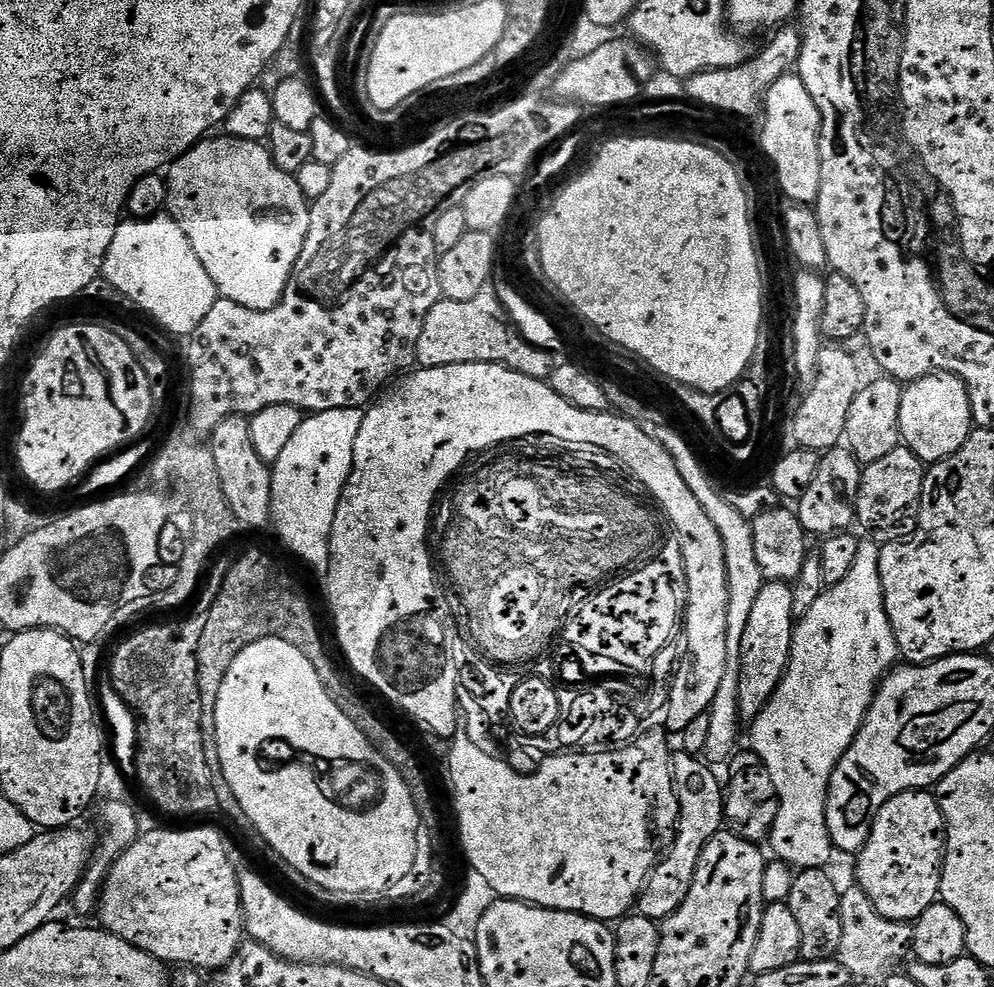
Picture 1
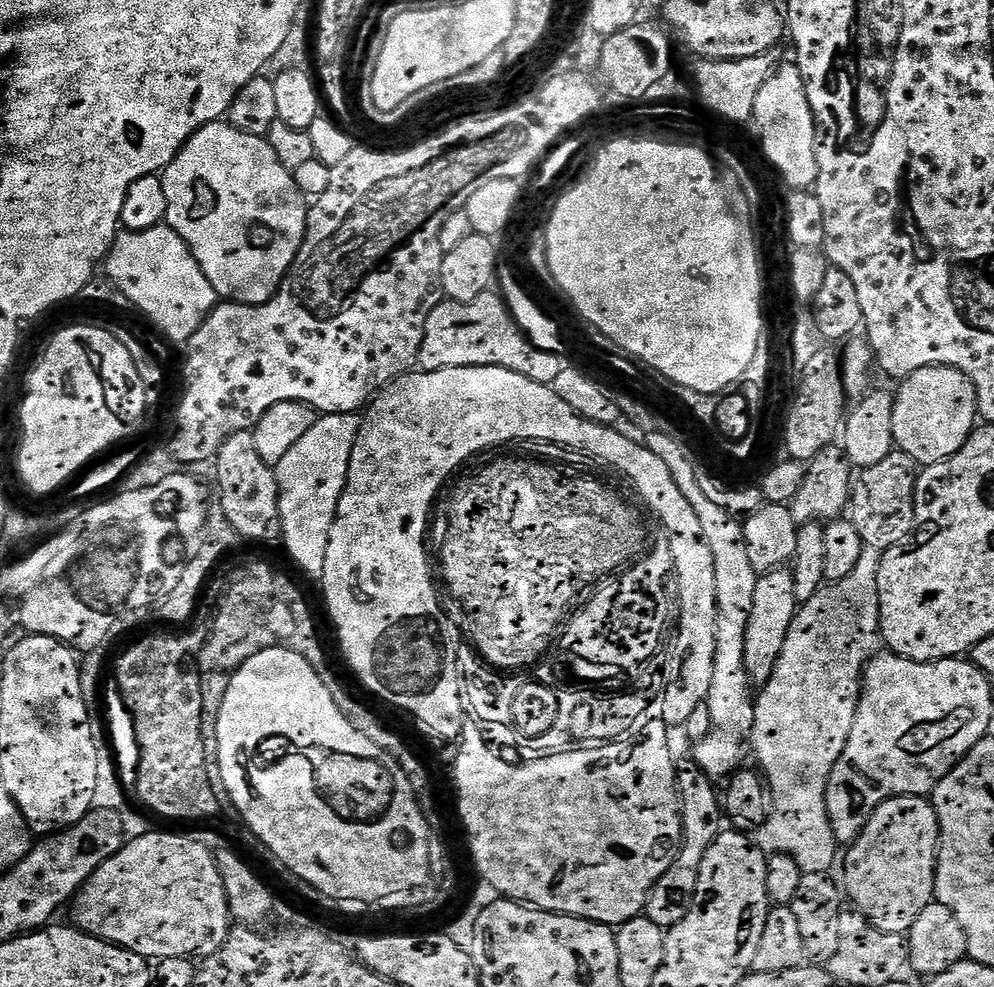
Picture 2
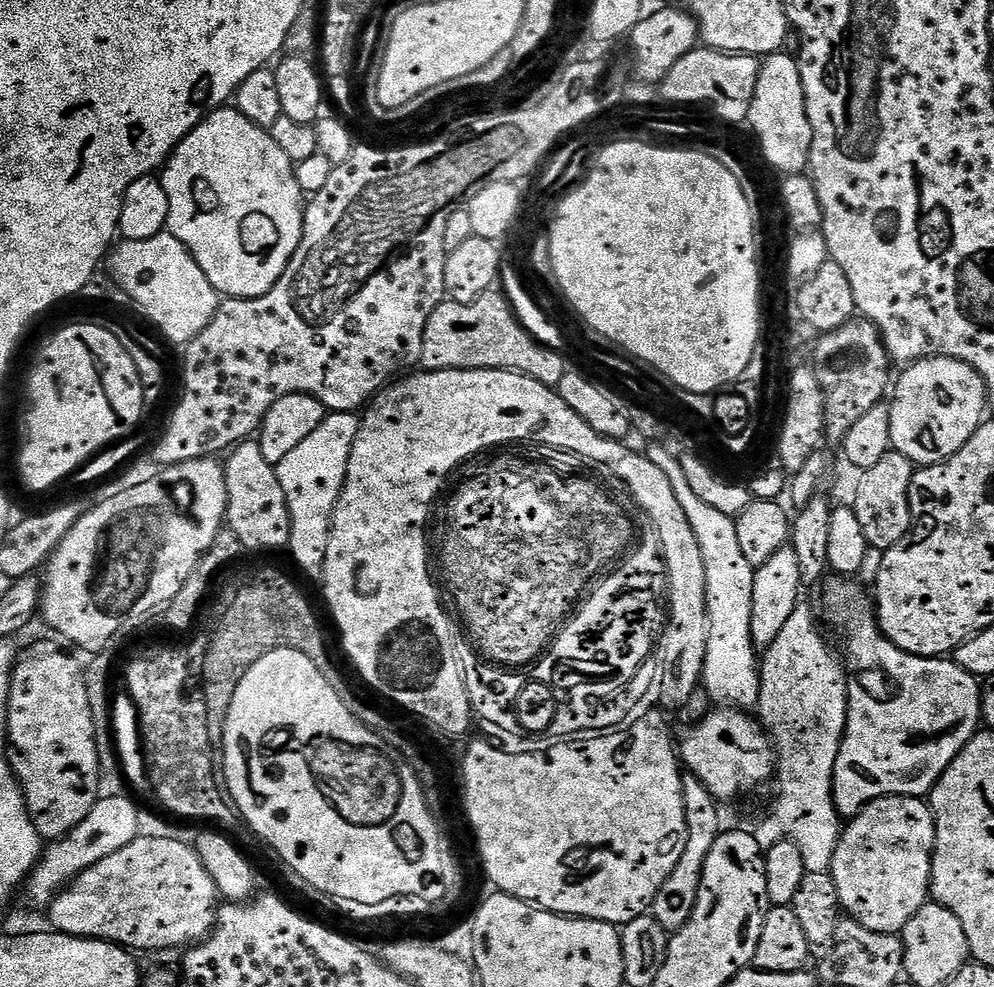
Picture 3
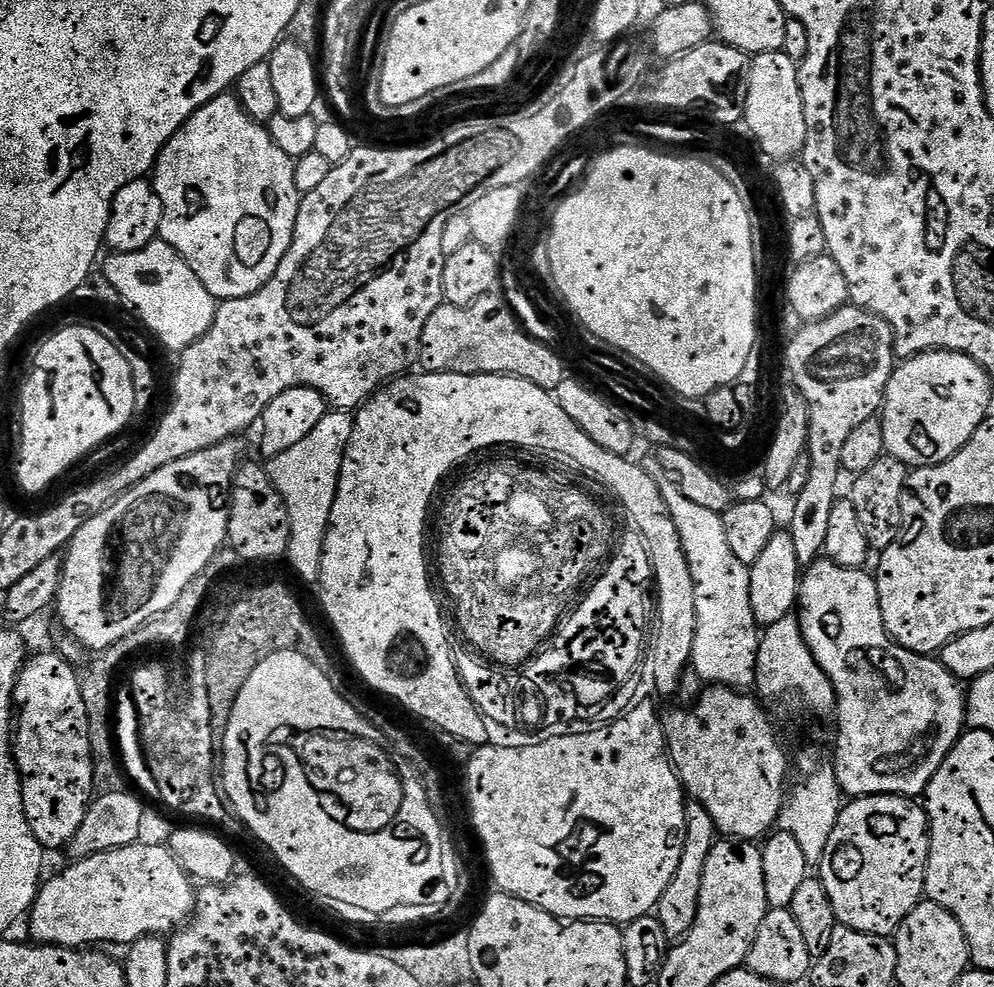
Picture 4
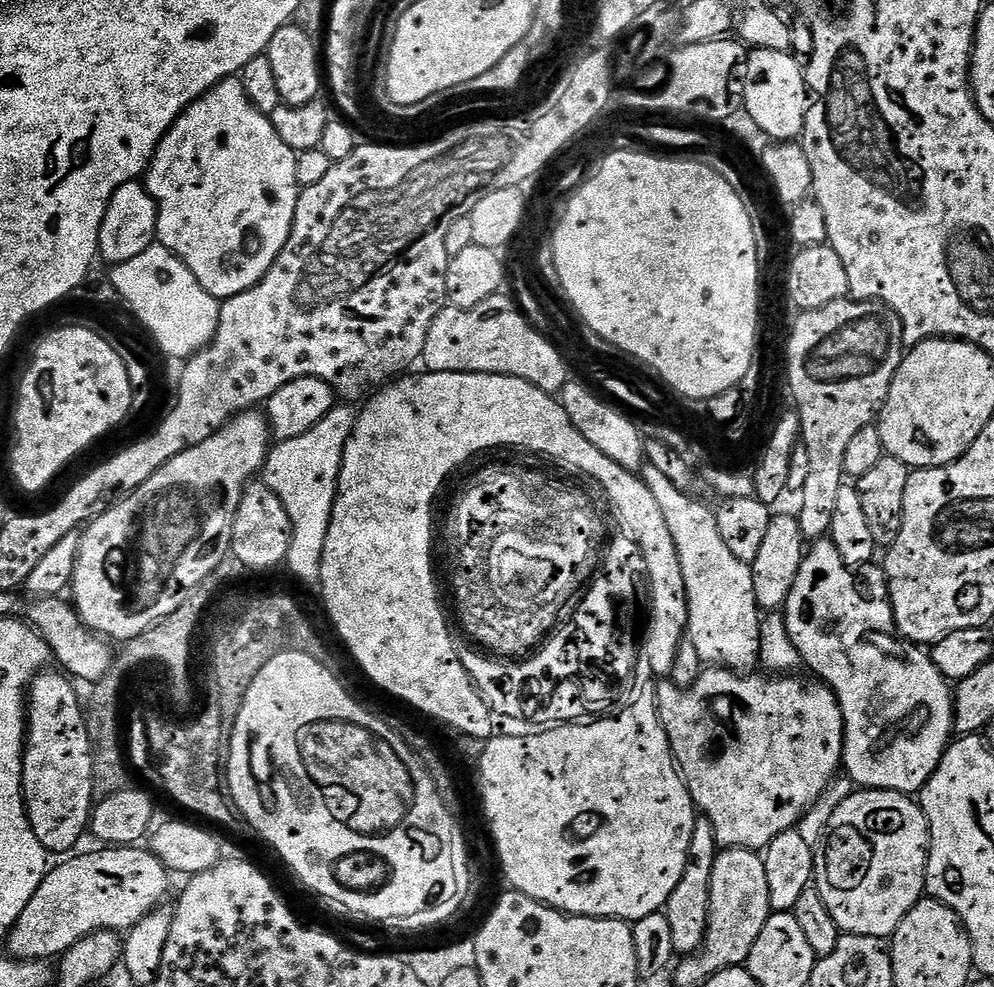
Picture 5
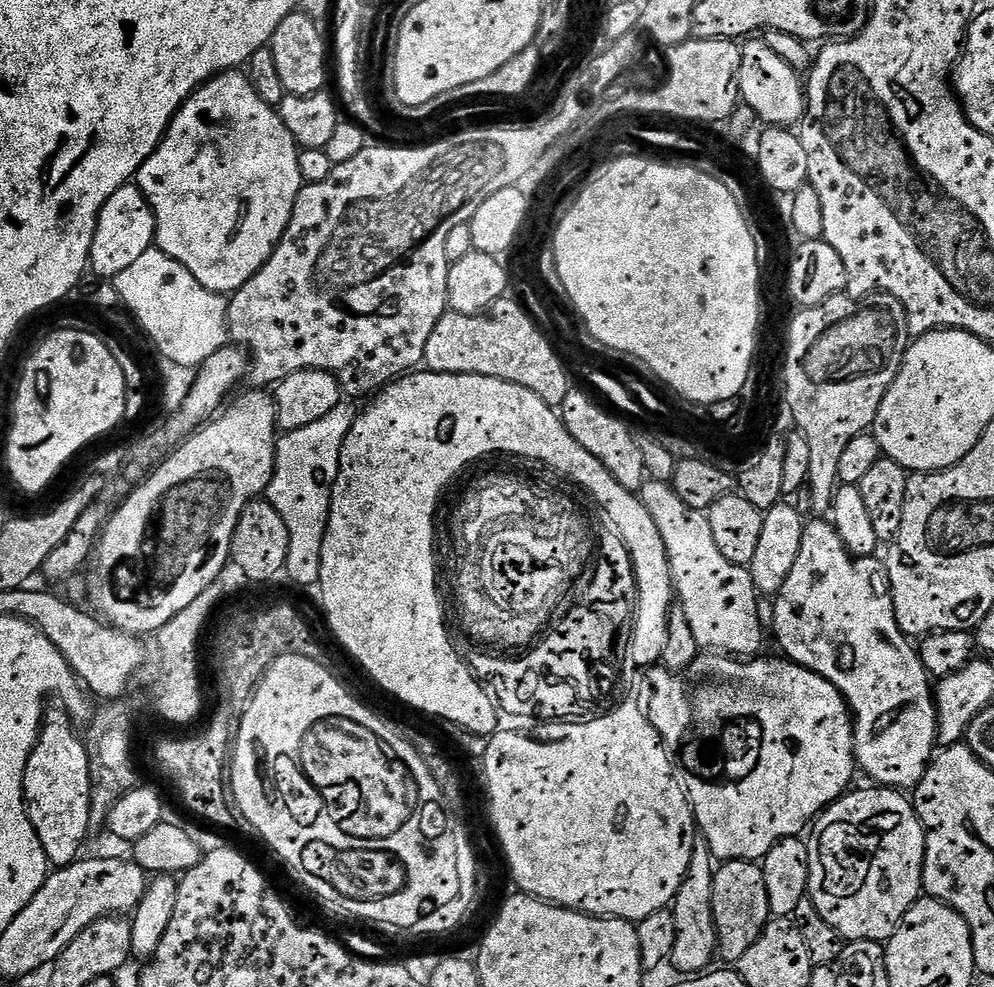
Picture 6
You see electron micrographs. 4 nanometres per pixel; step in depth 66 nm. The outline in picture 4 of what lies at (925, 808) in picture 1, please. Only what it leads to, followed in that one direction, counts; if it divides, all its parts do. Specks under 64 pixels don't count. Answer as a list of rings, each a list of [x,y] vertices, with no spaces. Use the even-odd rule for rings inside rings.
[[[861,796],[852,798],[841,807],[840,817],[830,834],[830,842],[826,846],[826,854],[818,866],[818,878],[826,886],[826,892],[830,894],[830,902],[834,902],[834,914],[837,921],[845,928],[862,930],[866,934],[878,934],[891,937],[899,928],[902,921],[914,910],[917,904],[925,899],[924,875],[928,865],[928,814],[915,799],[907,796]]]

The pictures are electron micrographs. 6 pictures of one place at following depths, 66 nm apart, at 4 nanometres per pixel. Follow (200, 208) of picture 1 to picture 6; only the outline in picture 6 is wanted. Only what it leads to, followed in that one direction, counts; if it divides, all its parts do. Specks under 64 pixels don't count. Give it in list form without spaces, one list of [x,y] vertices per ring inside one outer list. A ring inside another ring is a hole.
[[[243,71],[211,76],[177,110],[160,145],[134,177],[154,210],[155,247],[186,266],[206,290],[231,294],[246,286],[272,257],[290,222],[294,202],[305,185],[302,170],[298,170],[300,154],[301,149],[290,130],[286,130],[279,111],[262,102]]]

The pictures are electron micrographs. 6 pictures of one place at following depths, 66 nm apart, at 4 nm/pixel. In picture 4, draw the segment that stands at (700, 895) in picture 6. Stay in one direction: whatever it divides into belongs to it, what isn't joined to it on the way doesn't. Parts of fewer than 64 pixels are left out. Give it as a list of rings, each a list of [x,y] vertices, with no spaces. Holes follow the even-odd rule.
[[[689,803],[686,818],[686,846],[682,850],[682,862],[678,862],[678,874],[674,874],[670,886],[666,886],[666,894],[662,894],[654,909],[654,915],[662,922],[662,930],[666,930],[670,938],[685,936],[698,918],[698,898],[702,894],[702,874],[706,870],[706,858],[710,858],[710,850],[718,839],[714,818],[703,804]]]

